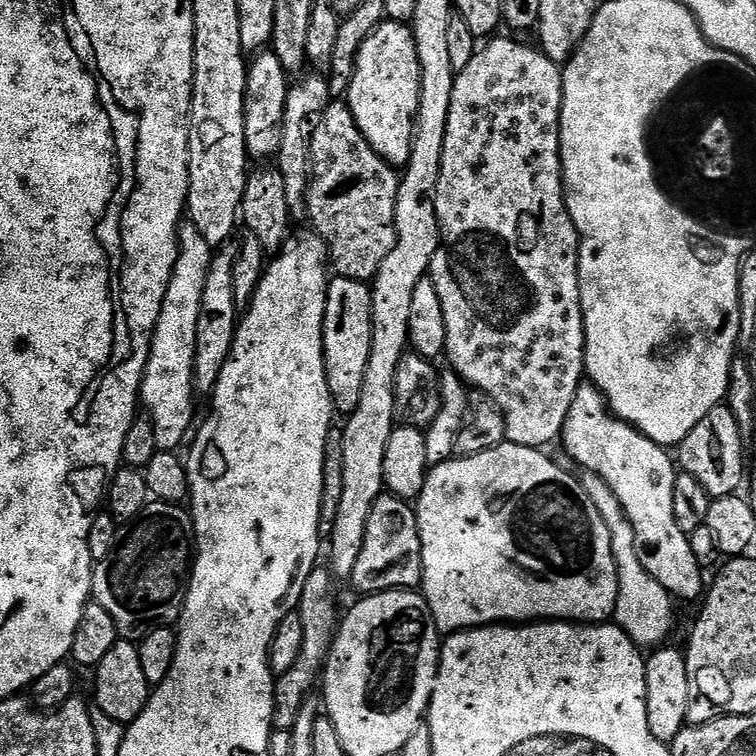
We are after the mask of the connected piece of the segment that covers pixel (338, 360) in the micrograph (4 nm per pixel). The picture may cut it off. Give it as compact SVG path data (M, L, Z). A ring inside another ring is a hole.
M345 276L329 279L324 303L324 365L330 386L332 407L337 413L350 414L362 398L366 366L372 353L372 290L365 281Z

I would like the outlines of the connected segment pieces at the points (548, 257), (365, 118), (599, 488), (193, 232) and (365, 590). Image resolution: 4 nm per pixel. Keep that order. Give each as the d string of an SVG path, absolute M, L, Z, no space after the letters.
M492 38L488 44L479 49L474 58L470 58L470 66L456 74L454 82L454 94L450 94L450 118L446 122L446 142L442 146L442 170L438 174L438 190L436 191L436 213L440 223L440 244L434 250L434 258L430 269L430 278L438 290L438 298L442 302L442 314L446 318L446 360L449 360L451 371L455 372L469 389L483 392L487 399L498 405L504 413L506 422L507 443L526 446L527 448L547 449L551 440L559 441L564 431L564 423L570 414L570 406L574 402L574 394L579 390L585 379L584 370L584 315L580 305L580 279L578 278L578 253L580 250L580 236L576 233L574 222L568 213L568 207L564 201L564 171L560 168L560 111L562 110L562 98L564 97L564 74L561 65L550 62L546 54L539 47L528 44L519 44L516 40L496 40Z
M385 19L378 30L366 38L356 59L346 103L366 142L370 142L386 163L397 170L403 169L412 153L412 137L416 135L416 115L420 105L418 50L407 23Z
M584 472L582 483L590 502L594 502L594 510L606 522L606 530L610 530L610 542L614 550L614 562L618 570L618 602L614 613L615 624L629 636L641 650L652 650L663 645L664 640L672 632L672 604L674 597L657 582L642 566L636 549L634 530L622 510L622 502L614 496L614 490L598 478L598 474Z
M190 222L181 223L178 229L180 253L172 270L170 286L166 286L166 298L162 302L162 314L156 323L152 335L152 349L148 355L148 364L144 367L144 380L140 383L140 398L146 415L152 419L154 442L161 452L176 452L181 447L186 431L192 421L197 419L196 399L198 393L194 384L194 358L196 357L196 331L202 306L202 290L206 290L206 278L212 265L214 249L208 245L206 238L198 234L198 226Z
M381 494L374 502L374 510L370 510L370 518L366 522L366 539L362 542L362 554L358 554L358 562L354 565L350 583L360 591L360 594L375 594L416 590L421 587L423 578L422 542L418 534L415 507L409 501L400 499L399 496Z

